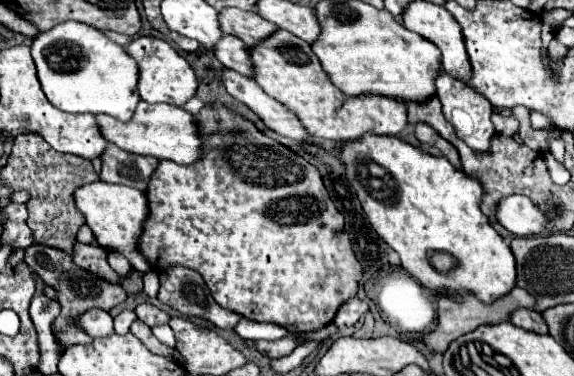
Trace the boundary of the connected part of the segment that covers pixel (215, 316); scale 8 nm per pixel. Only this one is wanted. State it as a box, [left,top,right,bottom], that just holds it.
[158,266,240,334]

